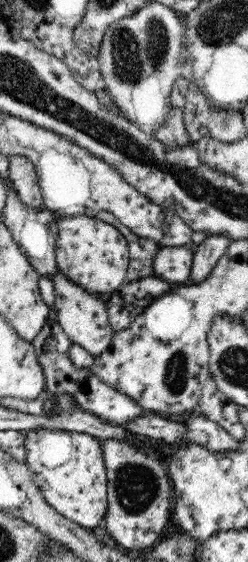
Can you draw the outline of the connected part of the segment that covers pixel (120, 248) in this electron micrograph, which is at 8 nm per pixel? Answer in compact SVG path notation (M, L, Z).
M58 217L55 263L59 273L96 296L113 293L119 289L127 281L129 267L129 250L124 230L120 226L103 222L97 217Z

